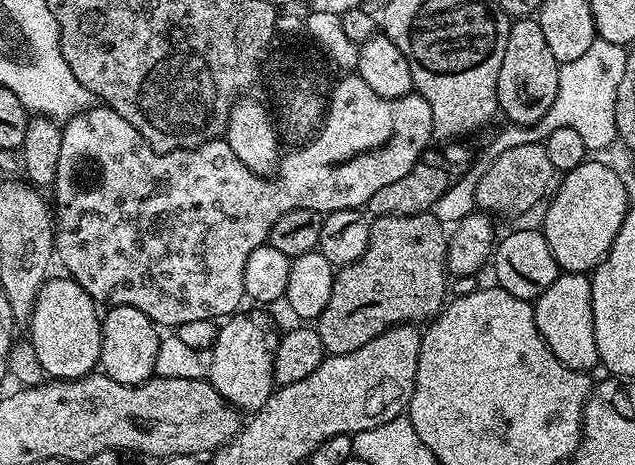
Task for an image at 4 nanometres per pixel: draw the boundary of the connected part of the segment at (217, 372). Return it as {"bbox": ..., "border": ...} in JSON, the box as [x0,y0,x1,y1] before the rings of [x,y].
{"bbox":[206,309,280,412],"border":[[[245,309],[243,312],[231,315],[217,329],[216,338],[213,340],[210,349],[210,357],[206,362],[207,381],[212,383],[213,388],[218,392],[218,396],[222,396],[230,405],[241,412],[255,412],[258,408],[262,408],[262,404],[266,404],[266,400],[270,400],[272,391],[276,386],[276,381],[274,380],[274,352],[278,352],[280,334],[278,330],[272,327],[270,315],[263,314],[260,311],[263,309],[252,309],[256,310],[246,311],[247,309]]]}

